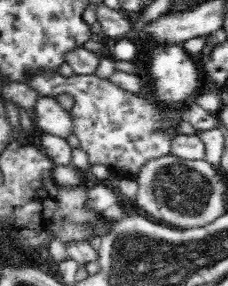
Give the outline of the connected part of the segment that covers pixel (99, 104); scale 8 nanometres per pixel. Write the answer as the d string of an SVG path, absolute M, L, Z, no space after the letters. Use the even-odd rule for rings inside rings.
M39 67L22 74L24 83L39 95L55 97L67 92L74 97L75 108L71 109L72 132L79 138L79 146L86 152L91 165L102 164L112 172L135 180L139 167L154 158L170 154L170 140L177 136L173 126L181 120L163 119L160 106L137 93L123 90L106 78L93 73L88 75L62 76L57 71Z

